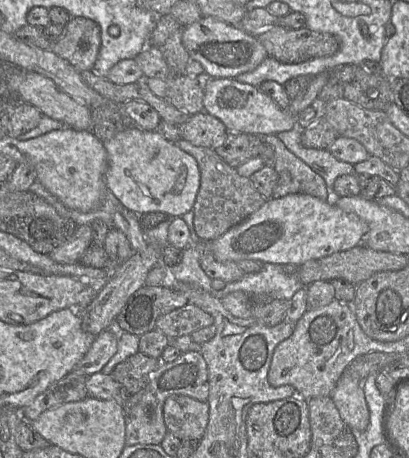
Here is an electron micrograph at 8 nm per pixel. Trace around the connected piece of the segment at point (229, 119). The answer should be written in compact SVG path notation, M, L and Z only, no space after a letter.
M212 78L205 88L203 110L222 121L229 133L276 135L297 126L296 116L281 109L259 87L239 82L235 78Z

